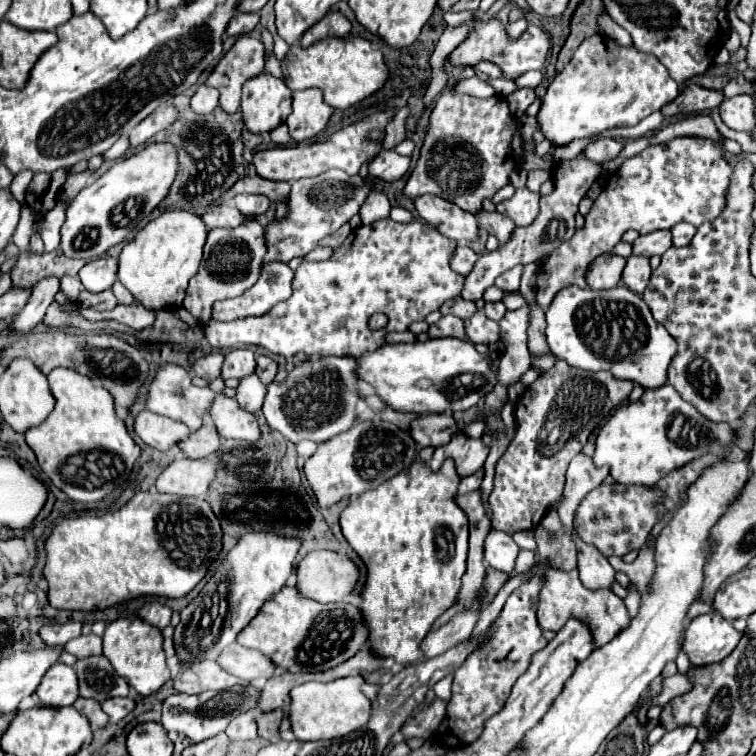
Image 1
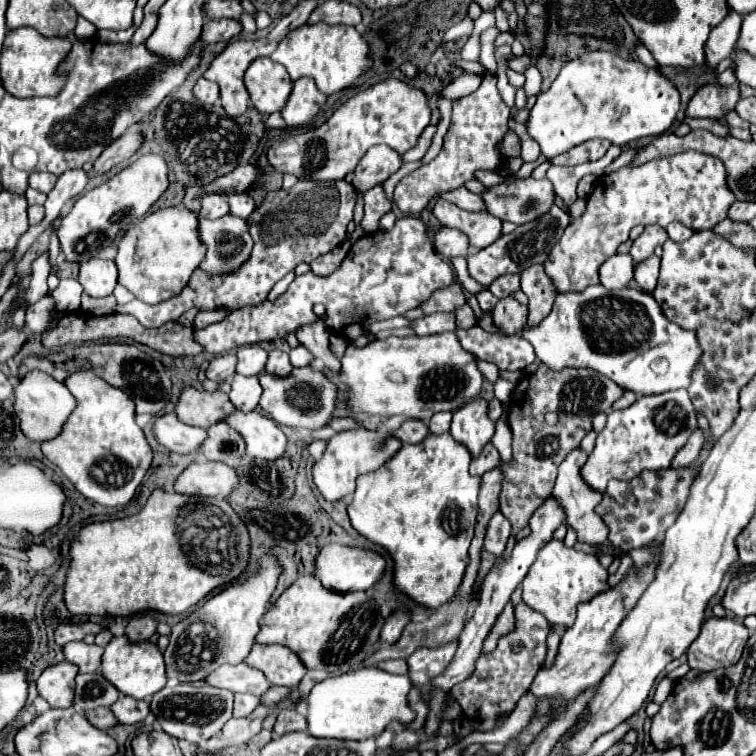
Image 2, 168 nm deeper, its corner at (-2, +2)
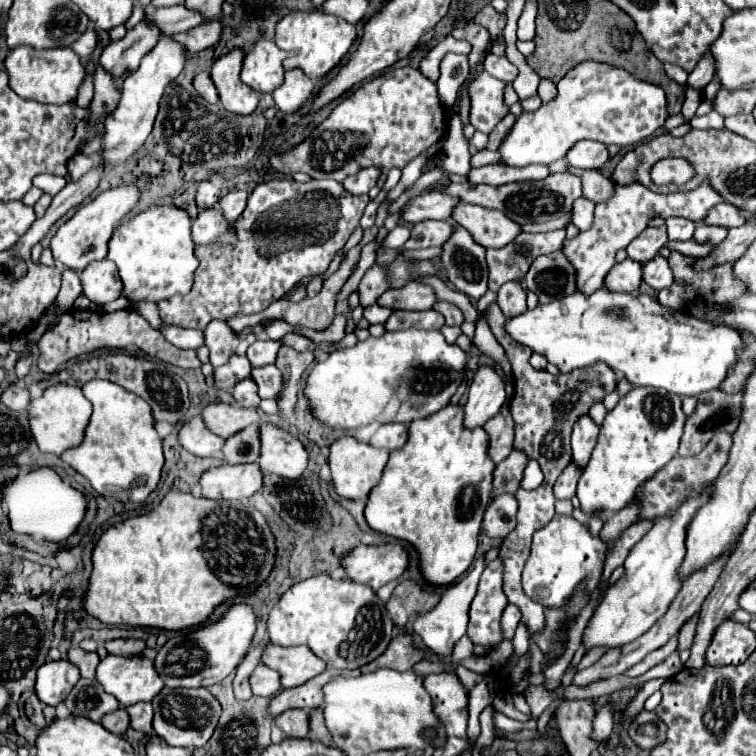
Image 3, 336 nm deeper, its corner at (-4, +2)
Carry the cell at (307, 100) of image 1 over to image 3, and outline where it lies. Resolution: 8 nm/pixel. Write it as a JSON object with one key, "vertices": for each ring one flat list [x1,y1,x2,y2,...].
{"vertices":[[287,69,283,83,273,91,273,99,283,113,295,113,311,93,311,79,301,69]]}

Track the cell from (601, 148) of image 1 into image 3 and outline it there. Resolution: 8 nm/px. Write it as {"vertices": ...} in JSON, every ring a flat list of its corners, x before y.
{"vertices":[[577,141,567,153,567,161,579,169,601,169,607,159,607,147,601,141]]}

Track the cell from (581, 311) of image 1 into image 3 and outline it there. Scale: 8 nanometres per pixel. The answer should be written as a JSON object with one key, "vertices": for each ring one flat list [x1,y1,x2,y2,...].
{"vertices":[[599,289,591,295,575,291,563,299,555,299,545,305,537,305,517,317,507,319,505,331,521,345,531,347,535,353,543,353,549,363,557,365,561,373,593,365,593,361,605,361,613,371,621,373,631,385,651,385,677,395,697,395,703,391,719,389,729,369,739,361,737,351,745,347,743,337,733,327,715,327,705,321,697,321,683,311,665,309,657,299,649,295,611,293]]}

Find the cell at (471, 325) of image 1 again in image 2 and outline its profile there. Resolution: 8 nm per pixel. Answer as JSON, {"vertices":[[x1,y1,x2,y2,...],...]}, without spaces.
{"vertices":[[465,305,463,309,457,309,455,317,457,317,457,327,459,329,471,329,471,327,479,325,479,319,475,317,475,313,473,313,473,309,469,305]]}

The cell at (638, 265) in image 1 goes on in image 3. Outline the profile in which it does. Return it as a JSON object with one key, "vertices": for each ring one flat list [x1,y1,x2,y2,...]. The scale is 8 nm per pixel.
{"vertices":[[657,255,653,261,645,263,643,265,643,281,653,287,655,291,661,291,661,289,667,289,669,285,673,285,673,271,667,263,665,257]]}

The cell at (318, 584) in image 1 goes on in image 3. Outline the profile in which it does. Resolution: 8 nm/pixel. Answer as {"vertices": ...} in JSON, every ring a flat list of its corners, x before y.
{"vertices":[[389,543,389,545,359,545,355,547,351,553,347,553,343,557,343,569,347,571,347,575,363,585,369,585,373,591,377,591,379,587,383,587,389,581,399,579,405,569,409,565,409,553,399,545,399,543]]}

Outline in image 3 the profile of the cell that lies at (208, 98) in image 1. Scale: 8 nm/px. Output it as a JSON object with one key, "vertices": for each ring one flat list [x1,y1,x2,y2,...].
{"vertices":[[199,73,199,75,195,75,193,87,197,89,197,93,199,93,205,101,209,101,209,103,219,103,217,89,215,89,215,85,213,85,209,73]]}

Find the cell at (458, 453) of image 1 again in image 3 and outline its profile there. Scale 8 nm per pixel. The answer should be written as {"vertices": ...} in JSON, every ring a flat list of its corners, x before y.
{"vertices":[[479,367,469,385,469,399,465,405,465,427,481,427,493,413,499,413,507,401,505,383,493,367]]}

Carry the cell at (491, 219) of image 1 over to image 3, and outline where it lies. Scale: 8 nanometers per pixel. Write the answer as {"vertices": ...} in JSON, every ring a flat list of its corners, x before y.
{"vertices":[[421,193,403,205,399,215,405,223,419,223,423,219,447,221,457,203,457,199,445,197,445,193]]}

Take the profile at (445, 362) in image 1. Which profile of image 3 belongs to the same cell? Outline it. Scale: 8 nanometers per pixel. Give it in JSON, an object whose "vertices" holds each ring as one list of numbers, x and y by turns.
{"vertices":[[385,331,381,337,369,337,353,347,333,351,325,361,317,361,305,385,309,413,323,425,333,429,357,429,369,423,405,423,423,419,451,403,465,371,465,353,457,345,449,345,441,331]]}

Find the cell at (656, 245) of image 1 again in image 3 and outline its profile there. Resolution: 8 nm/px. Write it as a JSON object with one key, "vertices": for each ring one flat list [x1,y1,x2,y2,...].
{"vertices":[[655,227,655,231,653,229,643,231,641,239,631,241,625,251,627,251,627,255,631,259,635,259,639,263,647,263,647,261,651,261,659,253,659,249,665,243,667,243,667,231,665,231,665,227]]}

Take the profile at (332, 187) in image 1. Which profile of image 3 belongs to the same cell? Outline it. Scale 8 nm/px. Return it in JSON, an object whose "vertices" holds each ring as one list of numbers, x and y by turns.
{"vertices":[[273,179,257,185,249,195,245,211,229,227,229,231,233,231,237,237,235,245,225,245,221,241,215,241,213,245,195,245,195,255,199,257,201,265,195,273,193,289,187,295,175,295,159,303,163,323,185,325,203,331,213,319,227,321,239,313,261,313,273,301,279,301,283,295,287,295,287,291,305,275,319,275,327,271,329,263,343,249,359,225,367,203,369,195,353,197,351,193,345,193,343,185,333,179,311,179,307,183,297,183,293,179]]}

